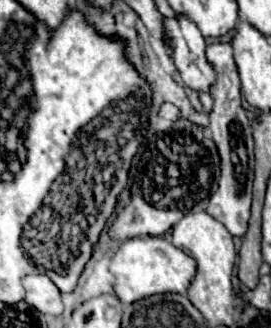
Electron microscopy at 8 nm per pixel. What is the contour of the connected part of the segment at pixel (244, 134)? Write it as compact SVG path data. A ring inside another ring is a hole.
M213 43L207 47L207 59L213 63L217 71L217 83L211 87L211 97L215 101L213 111L209 115L209 131L213 141L217 143L217 151L221 155L221 177L219 189L211 197L207 213L221 221L231 235L243 237L247 233L249 209L251 209L251 185L253 185L253 137L251 125L247 121L245 109L241 107L241 93L239 93L239 73L233 59L231 43Z

